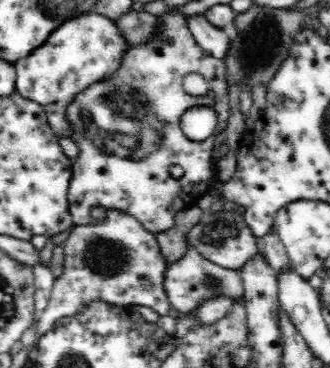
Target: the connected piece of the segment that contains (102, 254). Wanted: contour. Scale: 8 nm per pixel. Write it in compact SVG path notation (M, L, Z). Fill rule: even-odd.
M108 209L104 220L95 221L86 225L74 225L64 242L64 266L62 275L55 279L47 306L38 312L39 320L36 324L36 341L54 325L56 320L63 317L75 317L84 311L93 301L105 301L110 305L148 306L157 311L161 316L167 316L171 310L171 303L163 287L165 270L169 263L163 259L159 243L155 241L155 235L149 232L135 217L123 213L120 210ZM149 280L153 284L151 294L147 294L141 288L141 282Z

